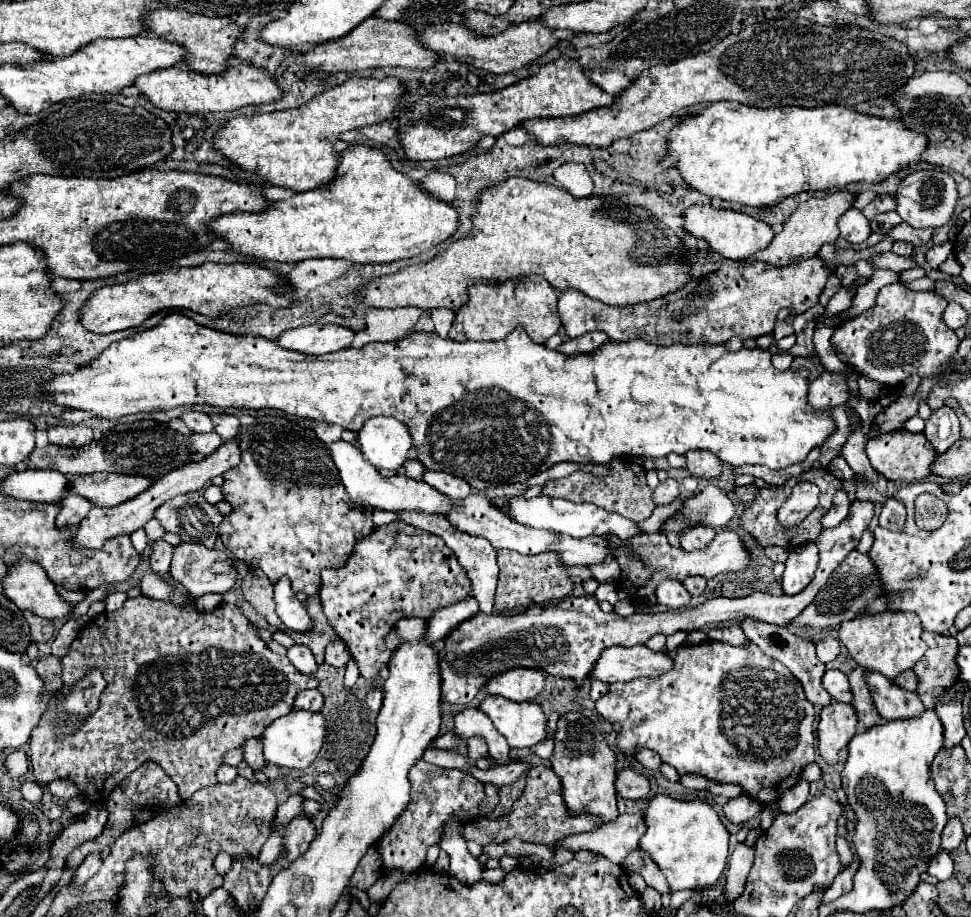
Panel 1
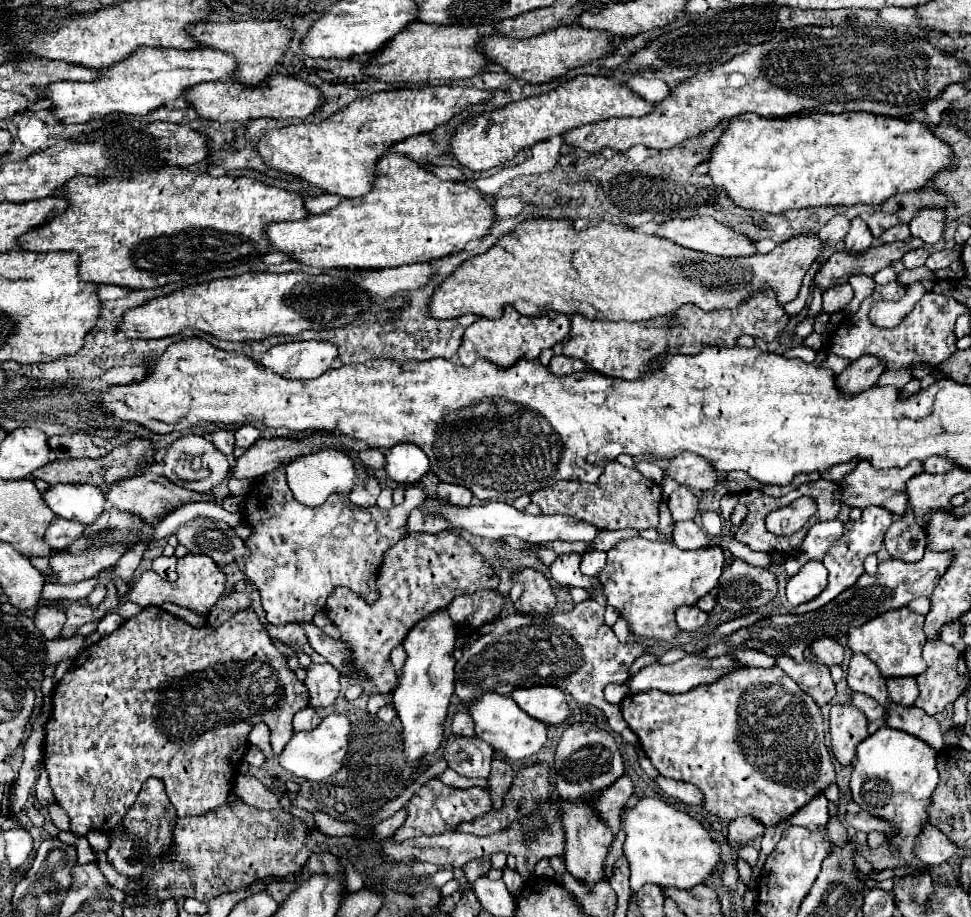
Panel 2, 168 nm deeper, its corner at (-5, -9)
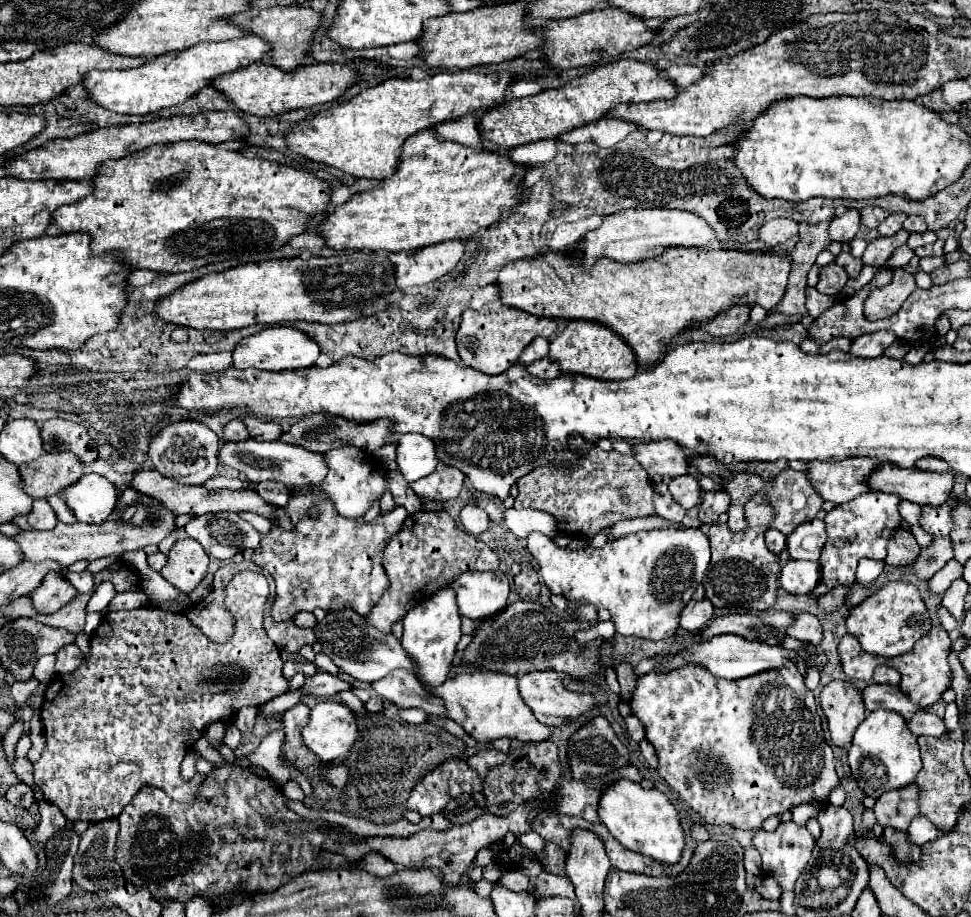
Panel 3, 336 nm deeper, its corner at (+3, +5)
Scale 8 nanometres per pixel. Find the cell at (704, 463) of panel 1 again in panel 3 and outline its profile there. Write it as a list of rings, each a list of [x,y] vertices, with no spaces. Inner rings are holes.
[[[657,440],[657,442],[643,442],[635,444],[635,458],[637,462],[651,474],[659,476],[685,476],[689,474],[689,458],[685,450],[671,440]]]

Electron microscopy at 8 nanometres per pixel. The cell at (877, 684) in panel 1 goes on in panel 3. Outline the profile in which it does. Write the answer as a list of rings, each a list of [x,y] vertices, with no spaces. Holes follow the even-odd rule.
[[[919,710],[919,714],[915,714],[915,718],[911,718],[911,722],[907,722],[907,728],[915,736],[939,736],[939,734],[945,734],[943,720],[937,714],[929,712],[929,710]]]

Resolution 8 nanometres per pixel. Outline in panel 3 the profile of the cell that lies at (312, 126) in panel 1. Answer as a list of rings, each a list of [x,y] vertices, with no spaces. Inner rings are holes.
[[[511,72],[435,74],[419,82],[411,78],[389,78],[361,90],[353,100],[319,110],[311,118],[297,122],[297,126],[285,132],[283,140],[291,152],[313,162],[337,168],[355,178],[383,180],[395,172],[405,138],[435,124],[477,112],[483,106],[491,108],[503,102],[503,92],[511,80]]]

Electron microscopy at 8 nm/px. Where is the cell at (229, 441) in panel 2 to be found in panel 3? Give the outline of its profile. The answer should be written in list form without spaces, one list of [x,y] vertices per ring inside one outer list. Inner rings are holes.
[[[233,418],[233,420],[229,420],[225,424],[225,428],[223,428],[223,440],[227,440],[227,442],[239,442],[239,440],[245,440],[245,438],[249,438],[249,434],[247,434],[247,430],[245,430],[245,426],[243,426],[243,422],[239,418]]]

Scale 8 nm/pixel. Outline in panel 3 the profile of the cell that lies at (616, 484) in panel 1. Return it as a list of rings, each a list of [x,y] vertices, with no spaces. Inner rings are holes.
[[[599,446],[587,448],[577,466],[543,466],[539,470],[533,470],[531,474],[519,478],[517,488],[519,496],[515,498],[515,506],[537,508],[553,514],[557,520],[557,530],[569,536],[595,536],[601,528],[619,520],[655,514],[653,484],[635,456],[625,456],[617,450],[605,452]]]

